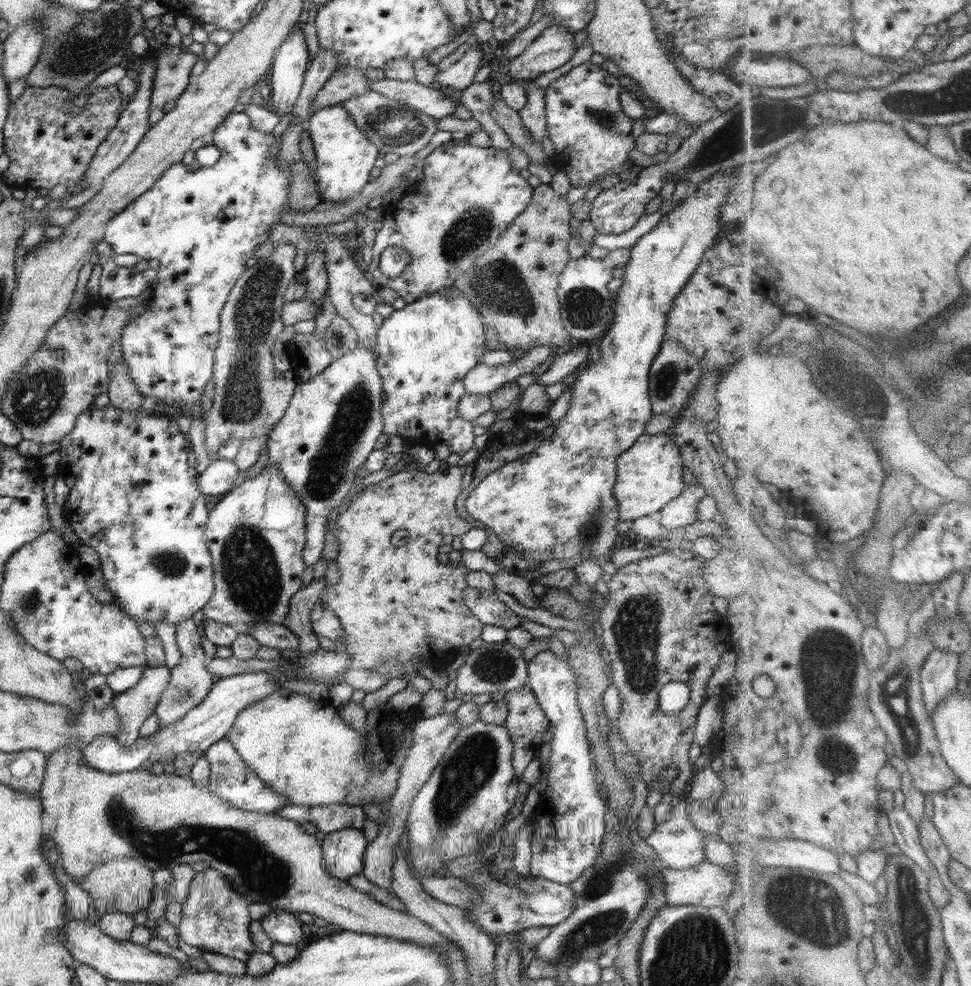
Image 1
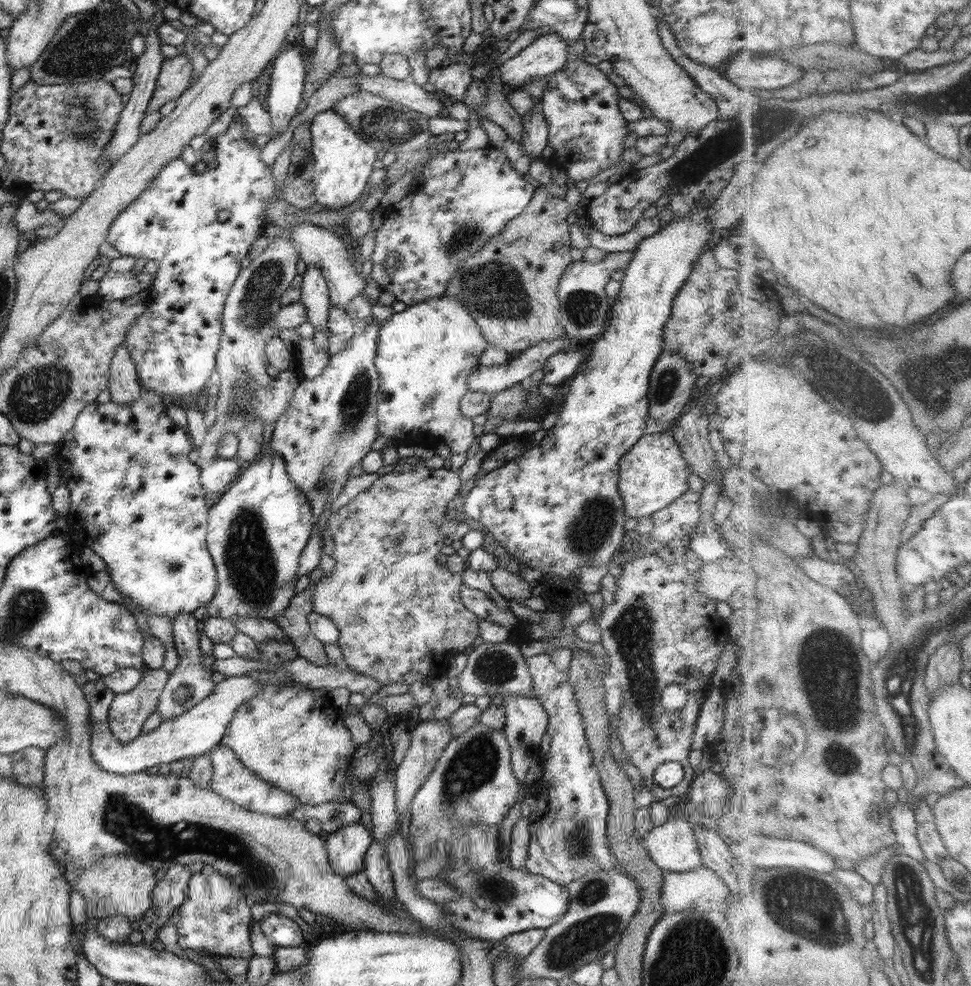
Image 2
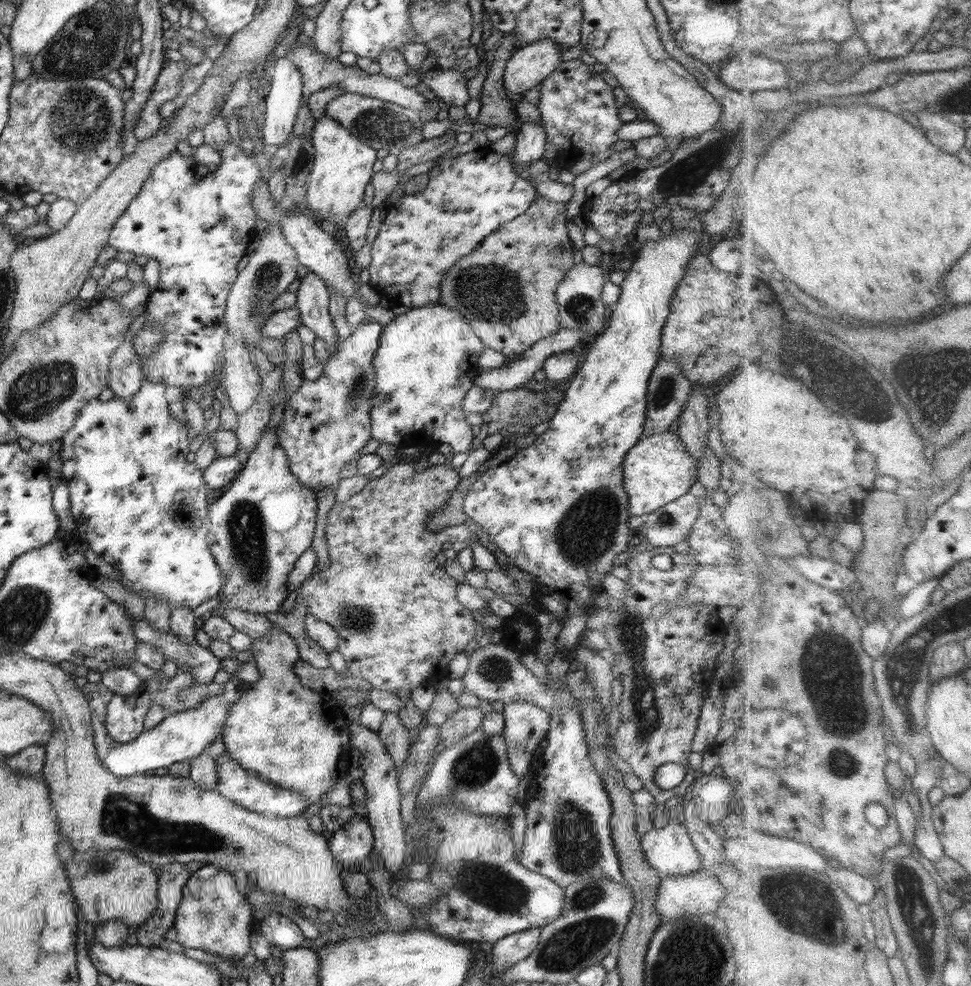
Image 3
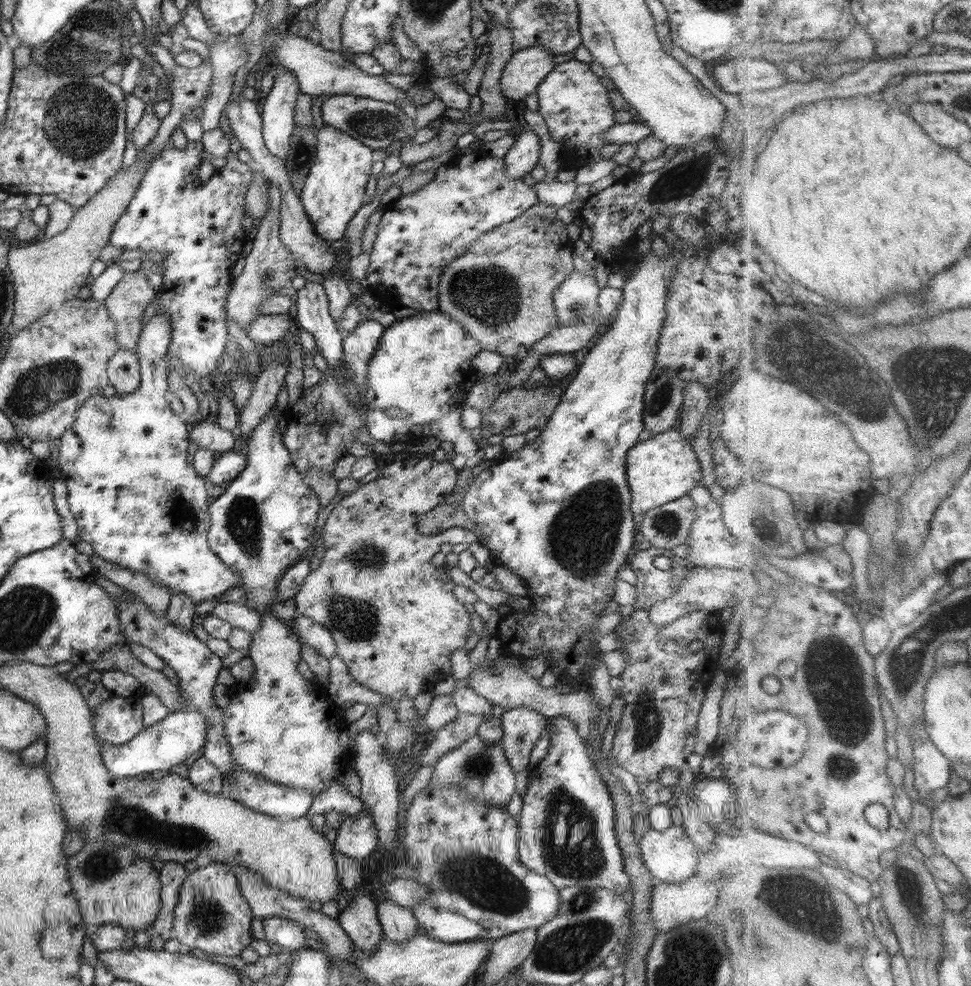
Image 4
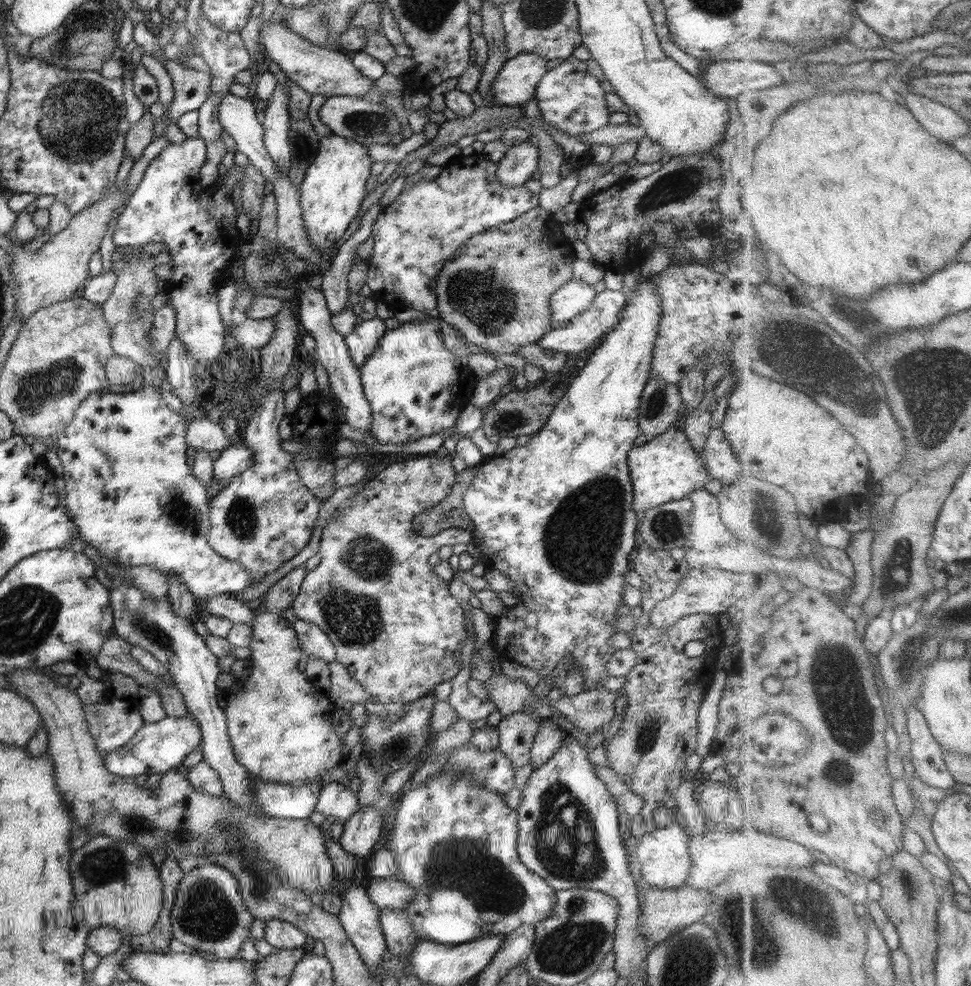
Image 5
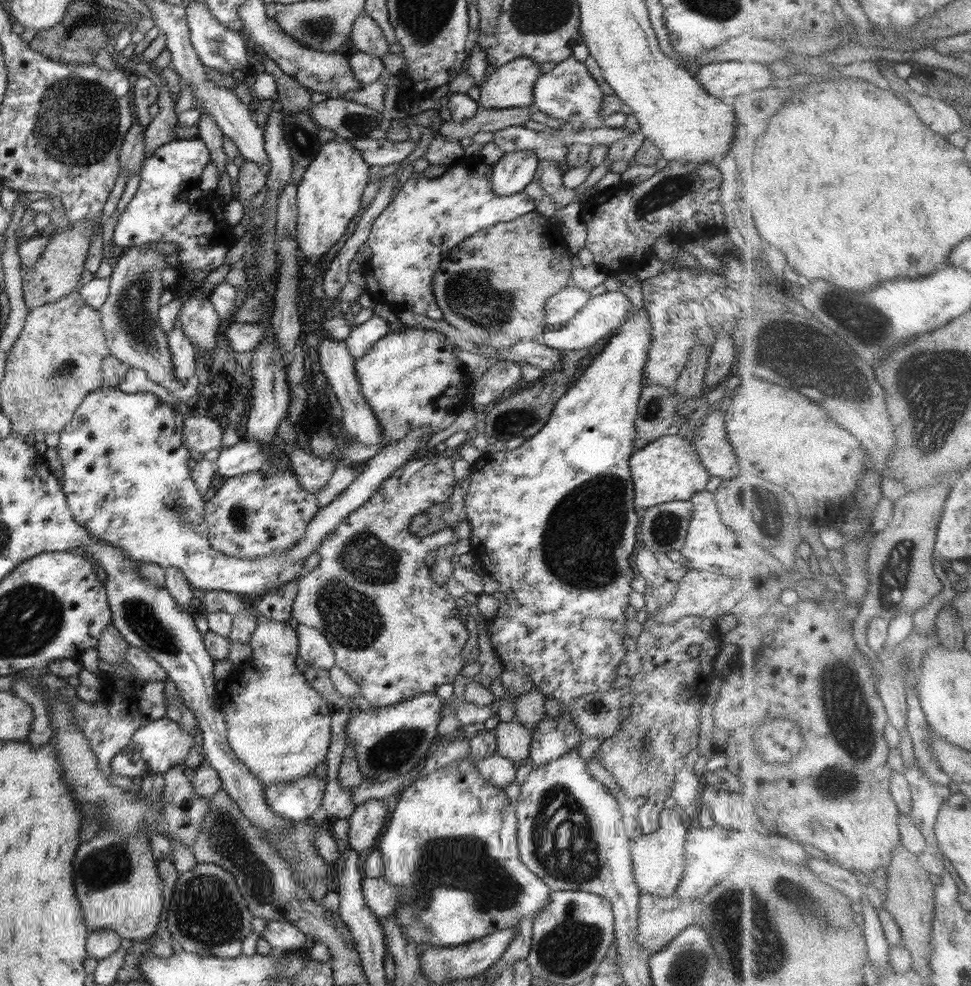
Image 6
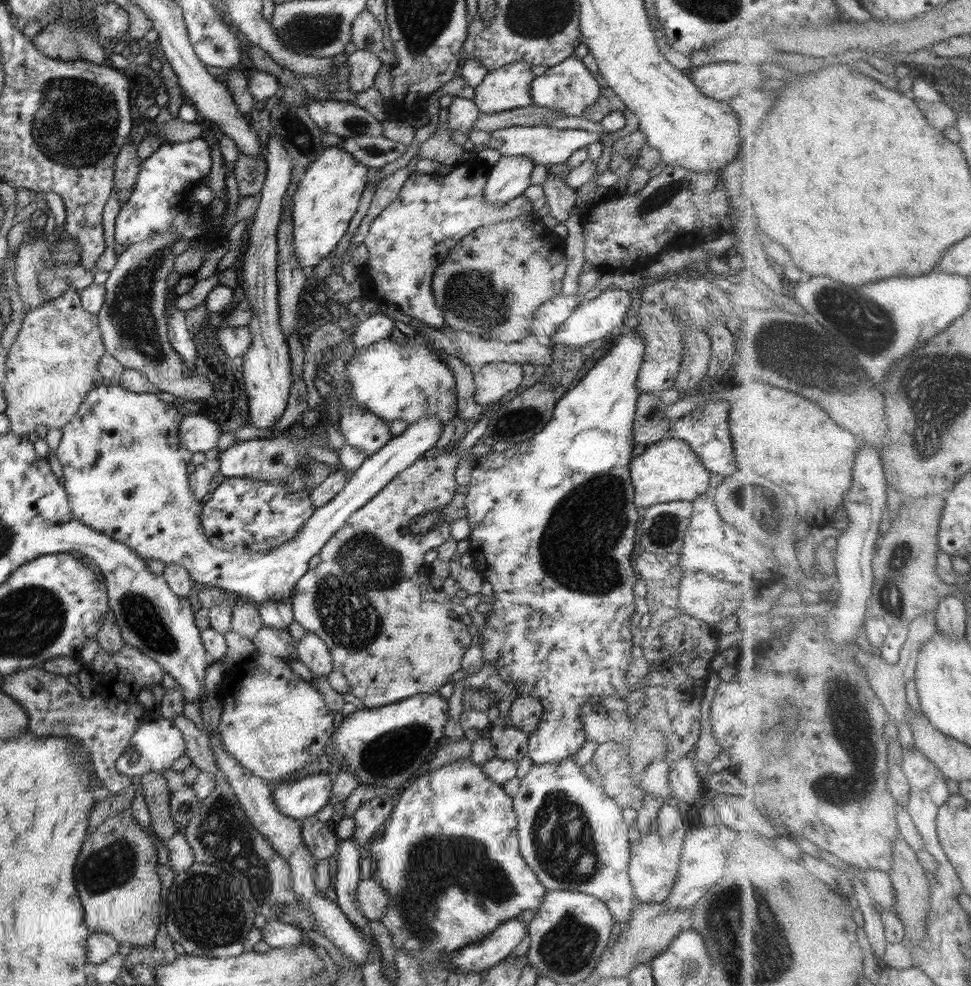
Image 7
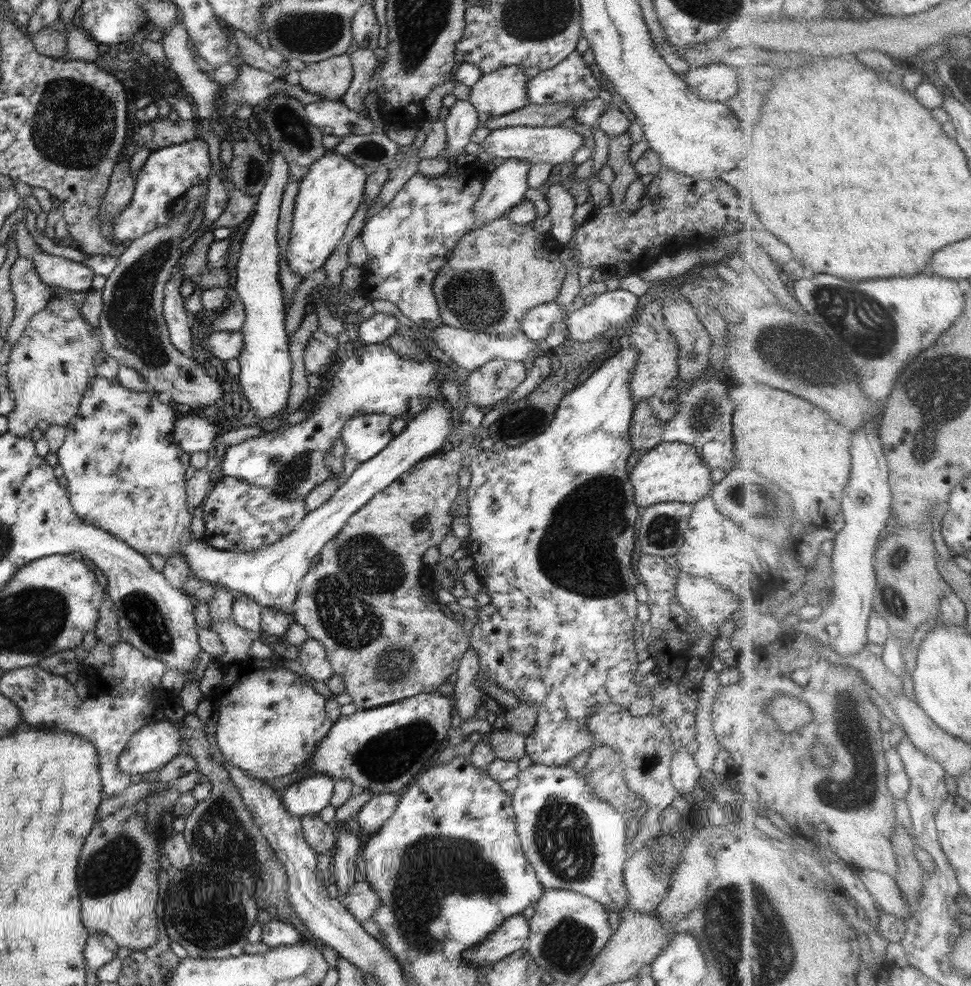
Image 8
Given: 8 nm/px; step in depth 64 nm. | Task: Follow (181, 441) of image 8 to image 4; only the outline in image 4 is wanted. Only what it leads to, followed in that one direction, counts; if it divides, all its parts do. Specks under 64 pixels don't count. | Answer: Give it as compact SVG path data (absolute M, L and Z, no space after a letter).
M200 422L190 427L190 441L196 443L200 449L225 453L240 446L236 434L222 430L218 424Z

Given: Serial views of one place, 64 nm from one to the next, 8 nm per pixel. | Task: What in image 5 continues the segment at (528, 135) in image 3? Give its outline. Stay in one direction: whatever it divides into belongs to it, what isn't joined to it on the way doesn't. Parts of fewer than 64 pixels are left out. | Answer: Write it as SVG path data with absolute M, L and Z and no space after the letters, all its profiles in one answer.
M534 140L507 149L505 156L498 161L496 178L504 188L525 186L532 179L539 165L539 152Z

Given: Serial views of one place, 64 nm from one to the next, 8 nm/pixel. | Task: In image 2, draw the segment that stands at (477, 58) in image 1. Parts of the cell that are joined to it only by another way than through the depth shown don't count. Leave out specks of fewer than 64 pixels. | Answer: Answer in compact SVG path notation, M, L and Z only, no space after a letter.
M458 62L447 67L438 66L430 71L428 82L436 88L436 91L443 92L450 96L456 103L465 100L468 85L473 81L472 68L474 64L470 62Z

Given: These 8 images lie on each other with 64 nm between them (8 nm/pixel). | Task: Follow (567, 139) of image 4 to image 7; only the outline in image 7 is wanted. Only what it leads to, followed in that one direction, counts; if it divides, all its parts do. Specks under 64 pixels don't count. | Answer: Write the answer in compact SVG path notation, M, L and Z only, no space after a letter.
M572 55L555 67L548 67L542 75L535 76L530 85L533 105L550 108L564 116L584 116L582 113L594 105L600 96L600 85L592 72L584 65L582 59Z

